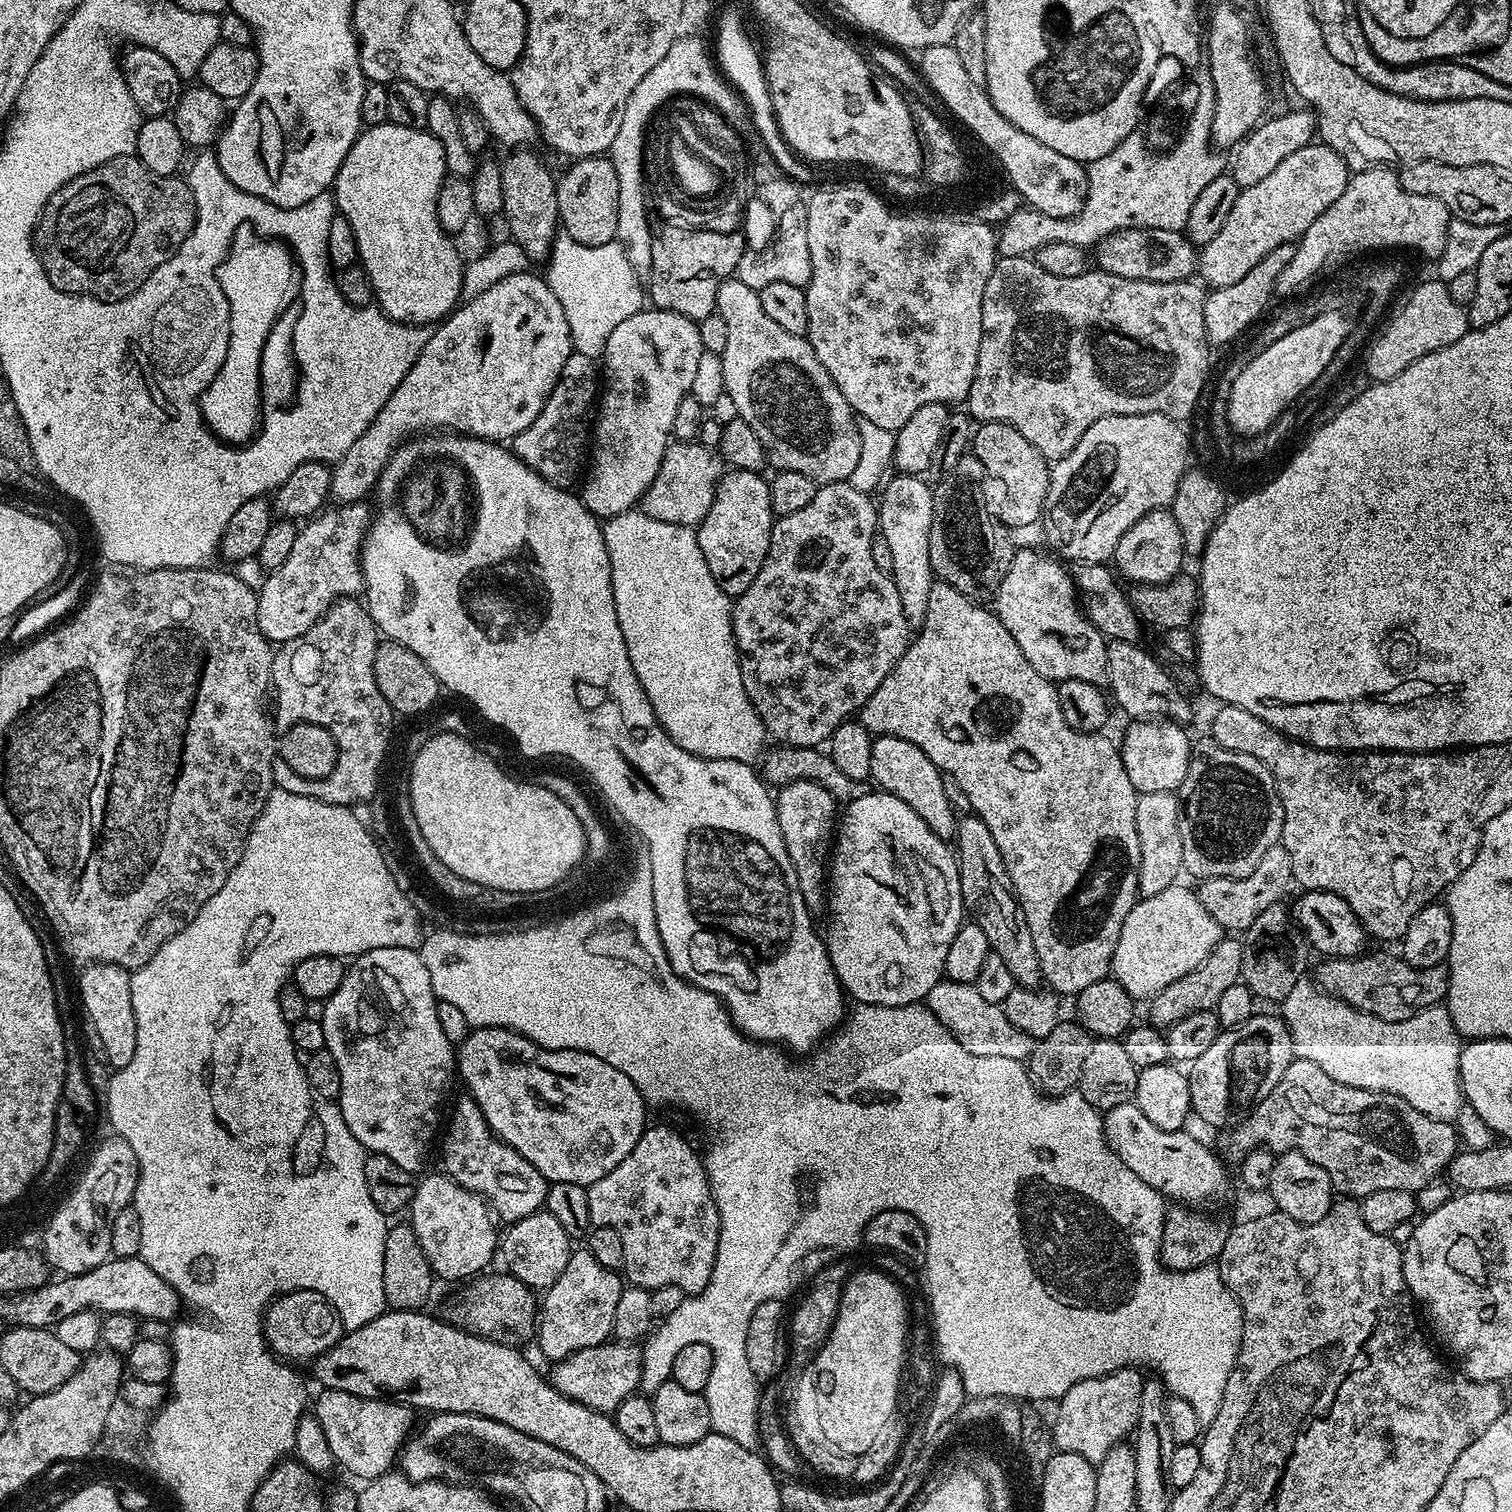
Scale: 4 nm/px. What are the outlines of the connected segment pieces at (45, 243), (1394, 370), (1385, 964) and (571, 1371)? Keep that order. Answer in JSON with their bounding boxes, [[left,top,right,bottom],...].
[[34,156,196,300],[1364,278,1470,382],[1314,950,1448,1020],[550,1342,644,1413]]

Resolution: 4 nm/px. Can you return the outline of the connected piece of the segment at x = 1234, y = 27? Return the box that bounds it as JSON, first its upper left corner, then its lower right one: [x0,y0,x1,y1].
[1206,4,1268,149]

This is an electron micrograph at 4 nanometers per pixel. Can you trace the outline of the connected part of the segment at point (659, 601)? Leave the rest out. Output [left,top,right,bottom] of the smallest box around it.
[603,510,766,762]

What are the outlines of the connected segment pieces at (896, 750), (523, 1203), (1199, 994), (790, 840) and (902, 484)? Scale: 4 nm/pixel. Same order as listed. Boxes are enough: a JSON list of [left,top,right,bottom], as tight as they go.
[[870,736,958,842],[439,1096,549,1225],[1150,939,1244,1030],[774,780,838,910],[878,474,934,630]]

